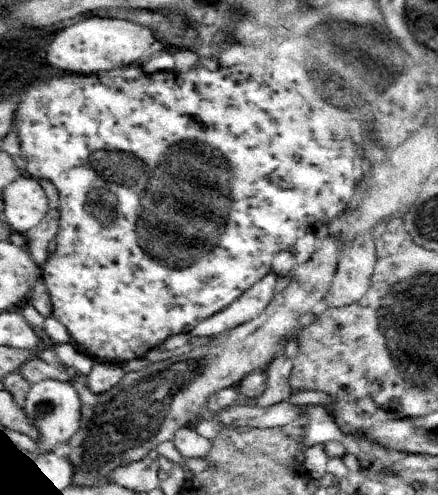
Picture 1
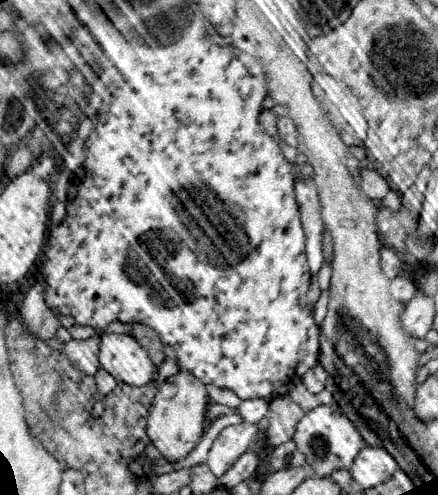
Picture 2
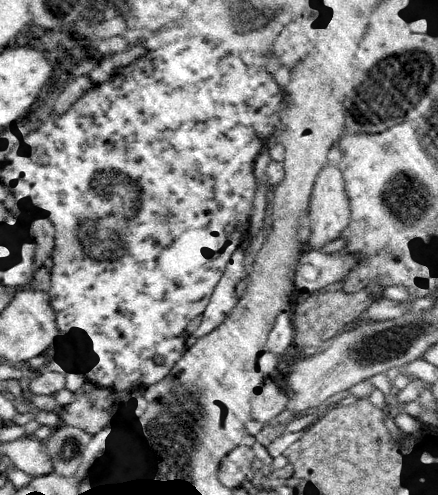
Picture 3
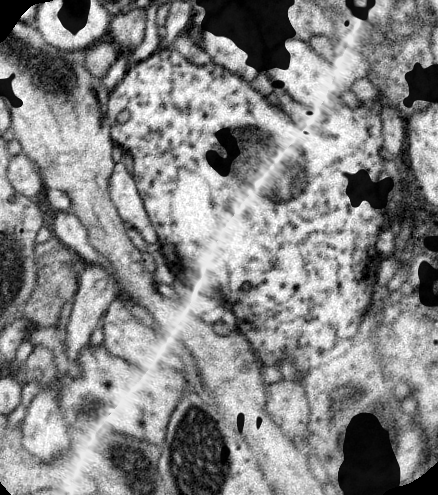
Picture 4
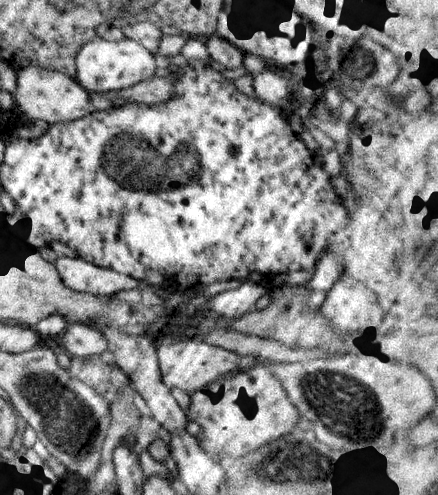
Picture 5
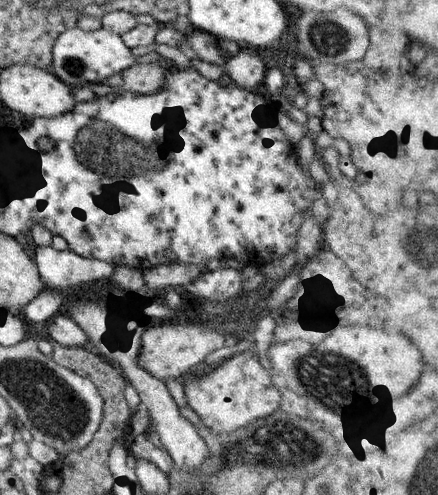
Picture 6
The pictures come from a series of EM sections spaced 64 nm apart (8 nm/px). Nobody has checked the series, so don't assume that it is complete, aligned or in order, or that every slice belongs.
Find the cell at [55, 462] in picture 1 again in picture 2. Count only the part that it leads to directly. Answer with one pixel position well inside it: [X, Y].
[372, 466]

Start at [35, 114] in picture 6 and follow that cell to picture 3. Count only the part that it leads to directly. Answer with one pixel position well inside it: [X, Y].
[26, 328]

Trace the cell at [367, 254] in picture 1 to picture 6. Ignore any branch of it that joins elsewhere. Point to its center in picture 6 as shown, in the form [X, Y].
[169, 351]

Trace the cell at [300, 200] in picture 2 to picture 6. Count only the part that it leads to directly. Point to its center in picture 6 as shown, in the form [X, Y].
[63, 271]

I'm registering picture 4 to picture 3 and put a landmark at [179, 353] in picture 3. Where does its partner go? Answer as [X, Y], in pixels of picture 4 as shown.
[117, 139]

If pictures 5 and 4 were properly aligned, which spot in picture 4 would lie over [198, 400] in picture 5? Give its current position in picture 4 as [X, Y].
[102, 358]

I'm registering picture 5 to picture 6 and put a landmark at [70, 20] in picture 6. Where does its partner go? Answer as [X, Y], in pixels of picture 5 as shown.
[95, 30]

